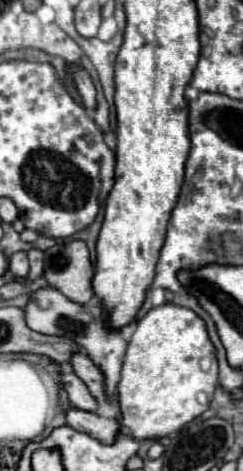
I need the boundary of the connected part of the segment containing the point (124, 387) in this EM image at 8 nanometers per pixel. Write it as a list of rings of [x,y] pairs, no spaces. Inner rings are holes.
[[[177,304],[151,308],[137,322],[123,360],[121,382],[117,386],[123,428],[137,440],[155,440],[177,432],[209,408],[217,386],[217,372],[215,346],[209,340],[203,318]],[[207,358],[211,358],[211,364],[205,368],[203,360]]]

